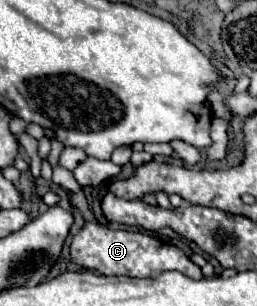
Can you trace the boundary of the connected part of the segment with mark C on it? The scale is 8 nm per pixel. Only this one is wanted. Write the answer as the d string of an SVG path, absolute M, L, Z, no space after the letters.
M85 222L79 234L71 242L71 260L85 268L99 272L103 276L135 276L135 278L157 278L161 272L179 270L181 274L199 280L199 266L193 264L183 250L163 244L161 240L147 236L143 232L129 232L129 230L111 230L101 226L99 222Z

